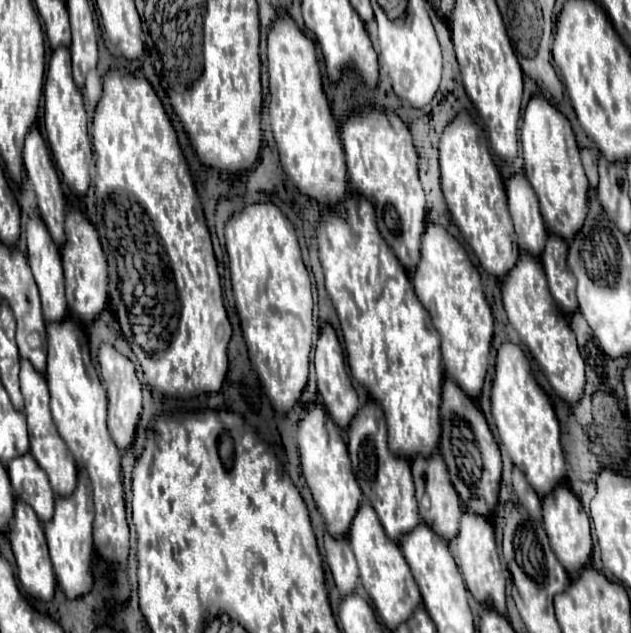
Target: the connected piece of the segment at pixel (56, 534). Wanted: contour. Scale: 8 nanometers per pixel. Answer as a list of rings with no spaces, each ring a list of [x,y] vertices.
[[[78,475],[76,491],[68,499],[56,499],[56,511],[50,523],[44,525],[54,575],[68,599],[86,595],[92,589],[92,499],[88,499],[88,479]]]

